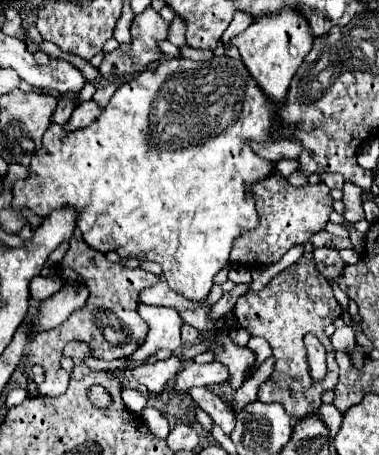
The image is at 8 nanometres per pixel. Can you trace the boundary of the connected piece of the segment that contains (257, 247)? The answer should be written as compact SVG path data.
M272 172L268 178L276 180L264 180L252 184L252 196L256 198L256 212L258 212L258 226L240 234L232 242L230 252L230 264L242 264L252 268L254 264L266 266L278 262L292 246L306 244L316 232L324 230L332 212L332 196L330 188L320 182L316 186L308 184L304 188L294 188L288 180L284 180L280 174Z

